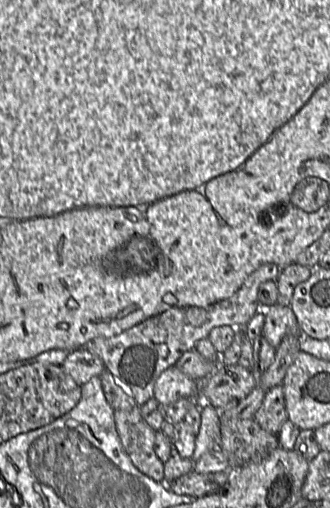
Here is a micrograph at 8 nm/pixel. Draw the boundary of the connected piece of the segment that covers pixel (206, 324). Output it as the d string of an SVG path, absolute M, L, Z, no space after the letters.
M263 264L252 272L239 290L229 298L210 306L172 308L118 335L92 339L84 348L97 355L116 382L134 398L138 406L142 406L154 397L154 385L161 373L175 365L183 353L193 350L198 341L208 338L213 328L229 325L238 330L243 329L261 310L258 302L260 285L276 280L280 271L281 268L276 264Z

